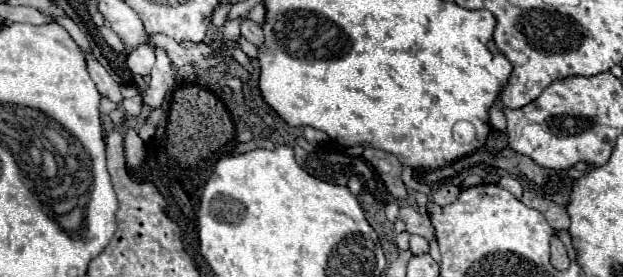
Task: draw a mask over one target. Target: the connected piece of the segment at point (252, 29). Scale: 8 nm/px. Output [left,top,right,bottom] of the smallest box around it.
[241,17,261,45]

